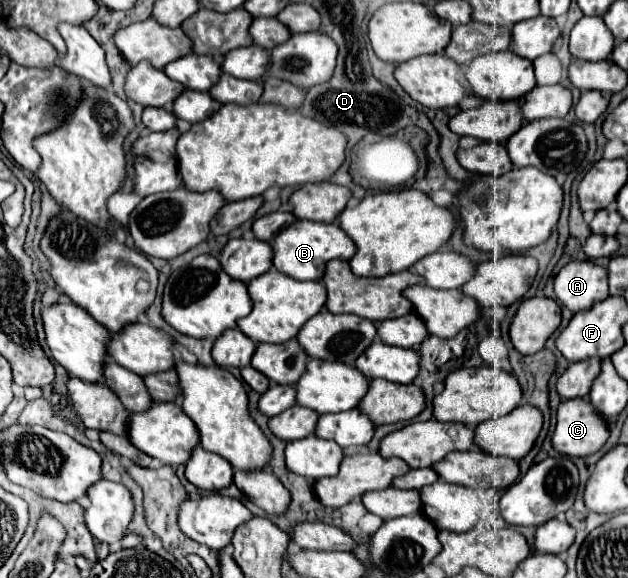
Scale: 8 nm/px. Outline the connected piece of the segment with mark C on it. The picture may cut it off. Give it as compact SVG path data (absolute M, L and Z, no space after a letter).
M569 399L559 405L553 445L569 457L585 457L599 451L609 439L605 419L587 399Z

